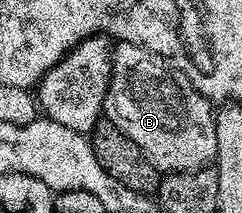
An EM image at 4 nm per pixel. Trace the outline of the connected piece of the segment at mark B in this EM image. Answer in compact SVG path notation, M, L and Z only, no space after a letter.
M117 41L113 45L113 66L109 76L109 90L105 96L104 120L110 121L131 143L135 143L157 168L158 174L191 173L194 169L212 166L217 160L215 151L215 105L203 96L192 83L170 65L164 57L147 47Z

